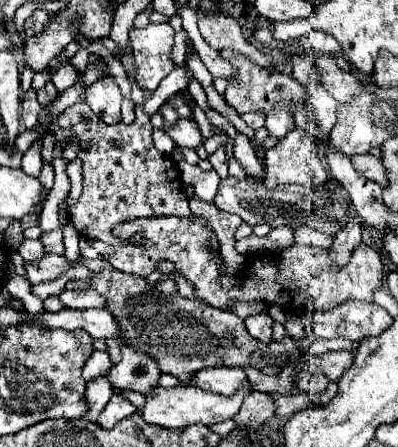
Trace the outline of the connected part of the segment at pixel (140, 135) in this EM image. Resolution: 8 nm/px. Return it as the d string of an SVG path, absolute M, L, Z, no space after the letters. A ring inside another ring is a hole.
M183 67L171 71L161 81L157 91L153 91L153 95L147 97L143 105L135 107L137 117L131 125L101 123L101 119L97 119L87 103L75 103L73 107L67 107L65 113L59 115L59 119L49 127L49 131L53 131L57 135L57 141L61 141L63 145L71 141L71 135L77 135L81 139L79 157L83 159L83 193L77 205L71 207L69 217L83 237L91 241L101 239L113 247L119 247L121 241L111 235L111 229L119 223L155 215L191 217L189 201L181 195L183 183L179 167L175 161L155 149L151 141L153 127L149 123L149 115L159 111L159 107L165 103L165 97L187 89L191 79L193 73L185 71ZM85 147L89 147L89 153L83 153Z

